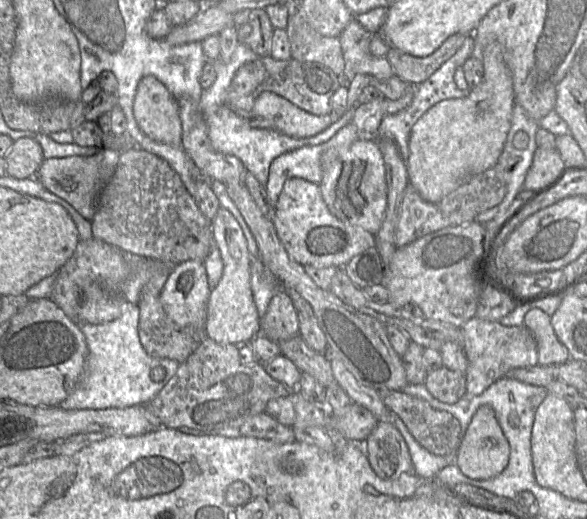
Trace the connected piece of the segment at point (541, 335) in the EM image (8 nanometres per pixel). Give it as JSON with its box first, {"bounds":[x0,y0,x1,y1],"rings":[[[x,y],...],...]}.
{"bounds":[523,308,571,366],"rings":[[[533,308],[526,313],[523,325],[536,339],[539,365],[557,366],[571,360],[568,349],[555,334],[551,316],[538,308]]]}

